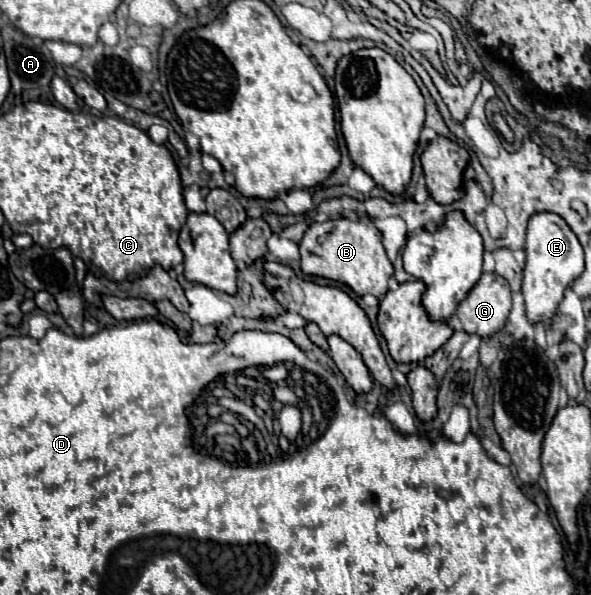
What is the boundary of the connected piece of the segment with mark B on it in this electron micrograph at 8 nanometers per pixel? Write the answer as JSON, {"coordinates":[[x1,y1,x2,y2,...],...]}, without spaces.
{"coordinates":[[357,215,353,219,349,217,335,217,335,219,327,219,323,223,311,223,309,229,305,231,301,243,301,269,307,275,321,275,339,283,349,285,357,295,375,295,377,299,381,299,387,293,387,281,393,275,393,265,385,253,383,247,383,239,381,239,381,231,375,227,373,219,369,215]]}

